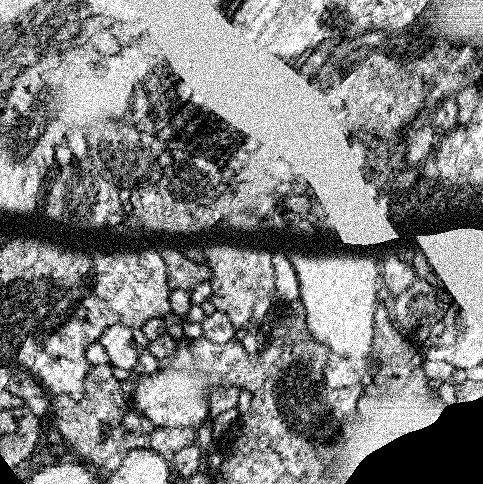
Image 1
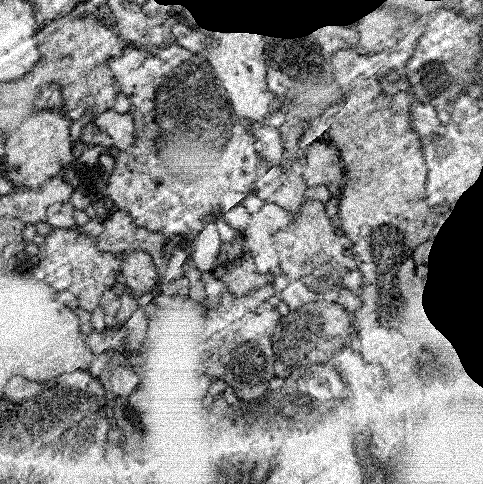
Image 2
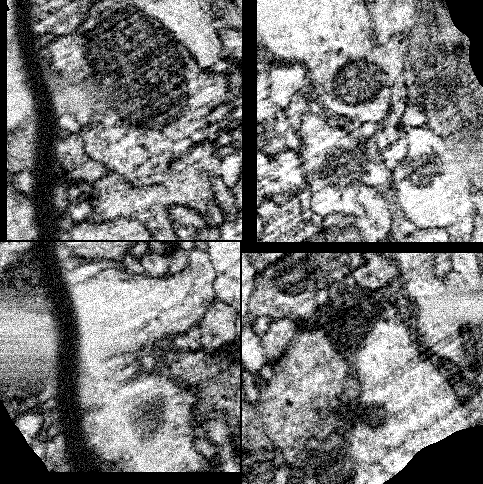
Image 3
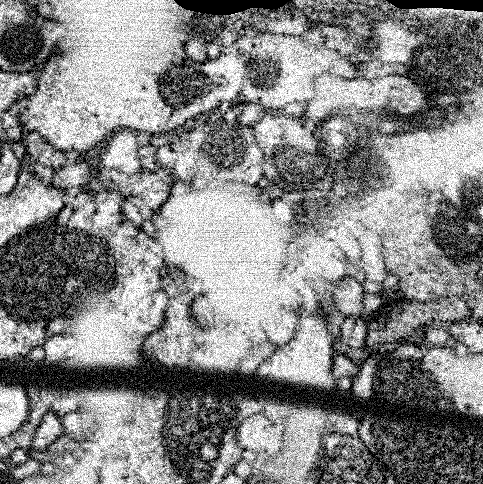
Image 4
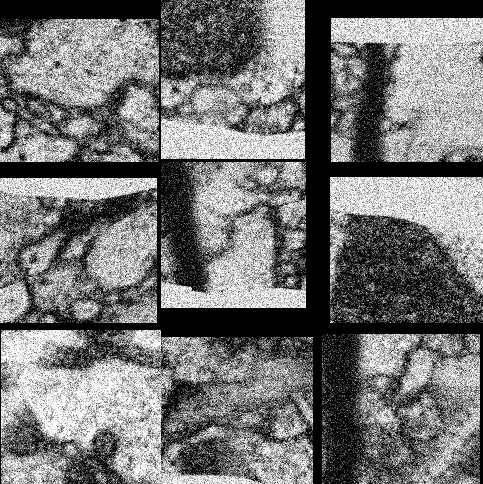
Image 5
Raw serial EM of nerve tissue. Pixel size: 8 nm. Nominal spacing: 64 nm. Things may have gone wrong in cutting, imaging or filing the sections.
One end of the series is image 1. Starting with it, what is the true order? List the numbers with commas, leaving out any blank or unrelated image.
1, 2, 4, 5, 3

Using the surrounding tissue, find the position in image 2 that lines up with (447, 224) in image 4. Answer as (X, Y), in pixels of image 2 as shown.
(247, 475)

